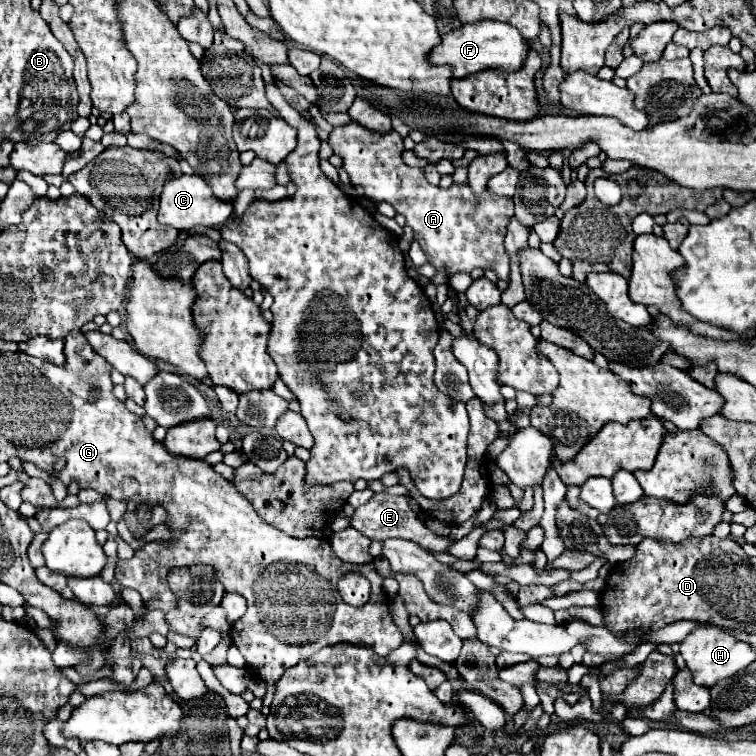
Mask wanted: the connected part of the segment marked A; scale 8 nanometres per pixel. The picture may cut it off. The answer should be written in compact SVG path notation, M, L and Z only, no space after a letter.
M350 122L344 126L336 126L330 132L328 142L334 154L344 160L344 168L350 176L352 186L362 186L366 198L370 198L372 202L390 202L394 210L406 218L406 224L410 224L410 228L414 230L414 238L426 252L428 260L436 266L436 270L446 266L446 276L450 276L454 272L490 268L502 280L508 280L510 276L510 286L506 292L502 292L504 306L512 308L524 300L524 286L518 270L516 250L528 246L528 230L526 226L522 226L522 222L518 222L516 216L510 218L514 214L512 198L498 198L490 192L486 194L486 198L480 198L470 190L468 184L452 184L450 188L430 184L422 168L410 168L404 164L402 136L396 130L378 134L366 130L364 126L358 126L358 122Z

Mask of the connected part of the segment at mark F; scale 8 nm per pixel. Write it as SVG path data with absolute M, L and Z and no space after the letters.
M482 20L476 24L466 24L460 30L444 34L440 44L434 46L428 54L430 64L446 64L452 68L454 78L464 78L468 74L486 70L486 68L502 68L506 72L514 72L524 64L526 52L530 44L518 34L514 26L500 24L494 20Z

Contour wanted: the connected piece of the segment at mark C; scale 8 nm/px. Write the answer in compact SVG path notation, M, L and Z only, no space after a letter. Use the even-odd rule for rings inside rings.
M182 174L178 178L166 180L166 186L160 194L158 206L158 222L174 226L176 230L194 228L194 226L224 226L232 216L232 202L222 202L218 196L212 194L210 186L198 174Z

